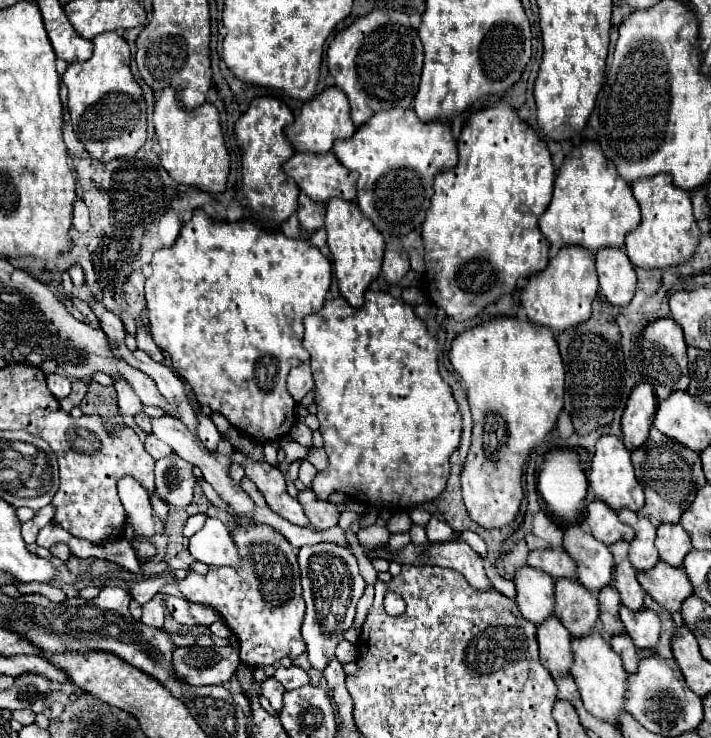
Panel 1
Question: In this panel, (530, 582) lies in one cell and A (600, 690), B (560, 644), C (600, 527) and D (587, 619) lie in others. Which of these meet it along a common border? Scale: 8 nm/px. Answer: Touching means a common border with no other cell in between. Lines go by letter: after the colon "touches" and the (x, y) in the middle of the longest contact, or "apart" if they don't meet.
A: apart
B: touches (546, 619)
C: apart
D: touches (554, 596)

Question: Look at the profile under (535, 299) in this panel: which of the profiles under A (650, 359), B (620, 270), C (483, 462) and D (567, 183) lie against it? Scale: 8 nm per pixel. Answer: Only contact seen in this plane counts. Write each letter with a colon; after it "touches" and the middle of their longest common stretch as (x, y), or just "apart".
A: apart
B: touches (596, 273)
C: touches (541, 325)
D: touches (578, 247)

